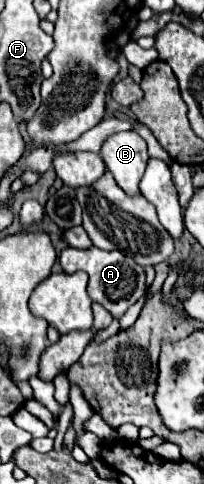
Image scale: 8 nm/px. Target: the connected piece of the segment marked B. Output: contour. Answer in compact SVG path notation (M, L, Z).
M137 132L111 134L101 146L101 158L107 170L113 174L115 182L127 192L139 192L139 180L145 172L149 154L147 144Z

